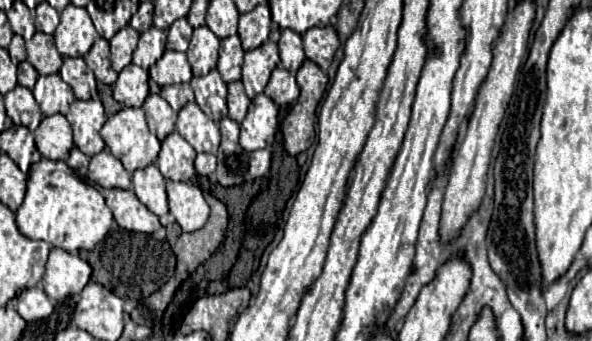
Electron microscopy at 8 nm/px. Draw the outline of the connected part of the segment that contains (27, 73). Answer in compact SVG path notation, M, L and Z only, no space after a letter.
M21 62L19 64L19 84L25 88L33 88L35 80L37 80L37 70L29 64L29 62Z

